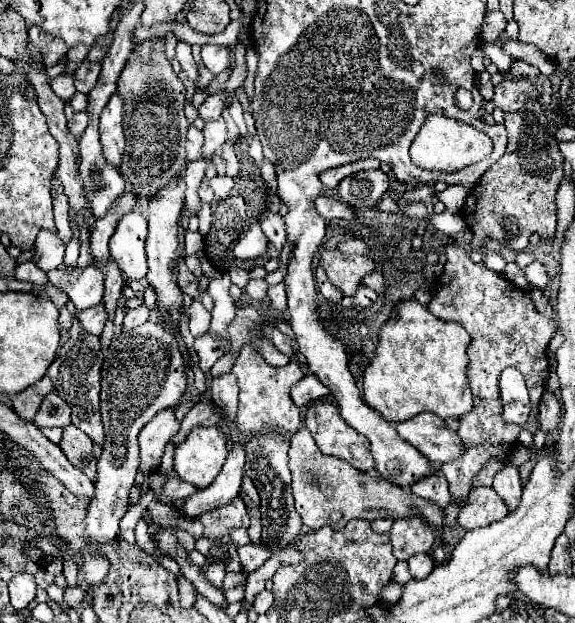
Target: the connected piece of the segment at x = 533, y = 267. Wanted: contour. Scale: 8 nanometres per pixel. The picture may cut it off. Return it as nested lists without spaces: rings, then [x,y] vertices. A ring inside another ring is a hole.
[[[540,261],[530,263],[530,265],[524,269],[524,273],[526,273],[526,279],[528,279],[528,283],[530,283],[532,287],[536,287],[536,289],[546,289],[546,285],[548,285],[548,275],[546,275],[546,269],[544,269],[544,265],[542,265]]]

